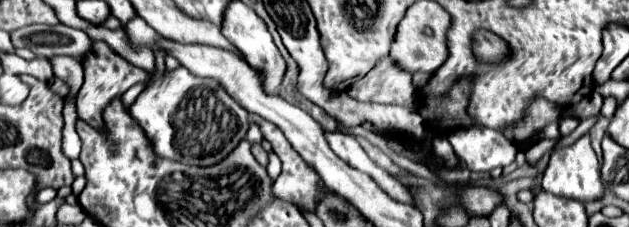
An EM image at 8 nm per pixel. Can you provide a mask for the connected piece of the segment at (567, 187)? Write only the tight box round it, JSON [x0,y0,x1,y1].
[542,135,604,203]

